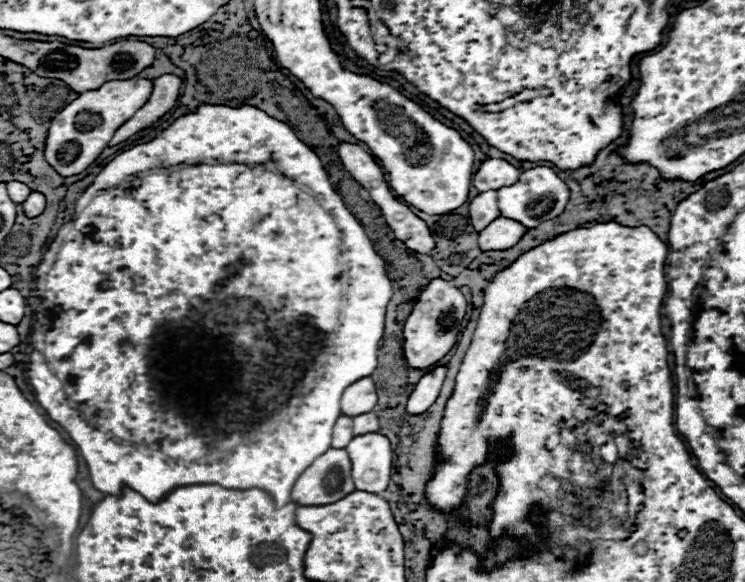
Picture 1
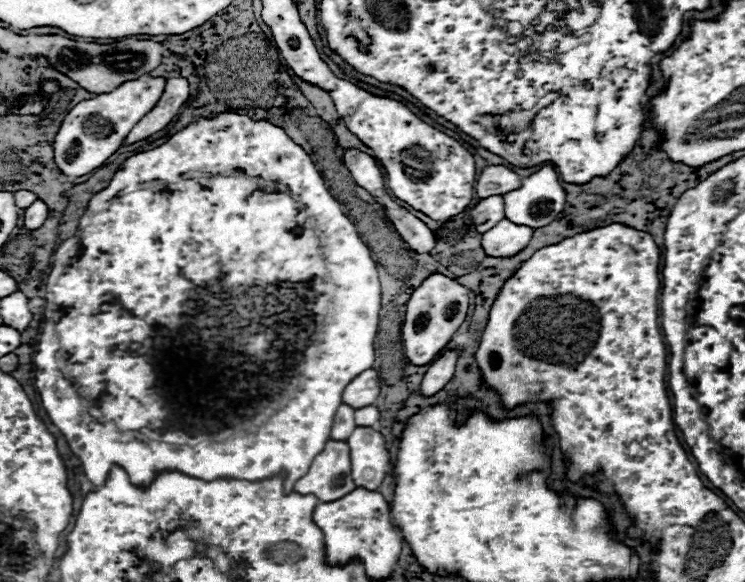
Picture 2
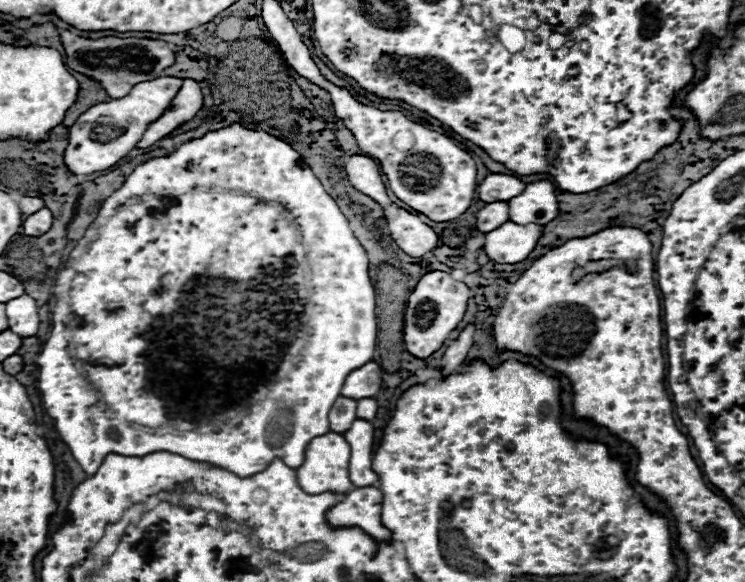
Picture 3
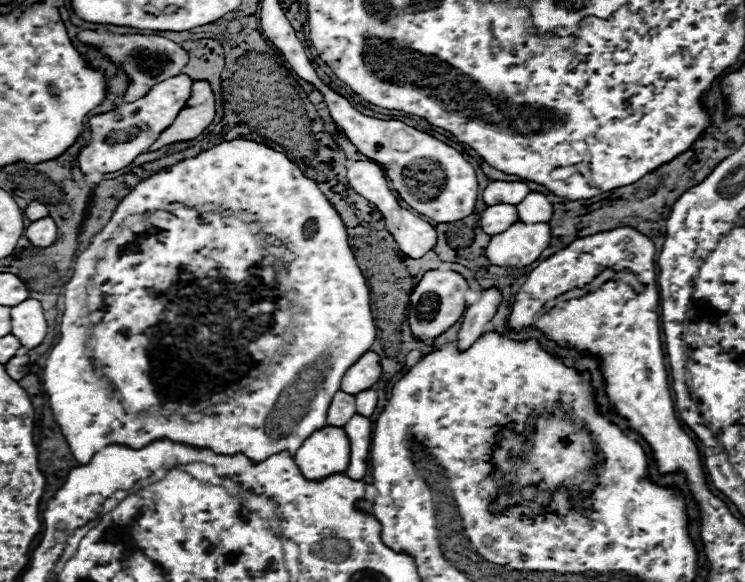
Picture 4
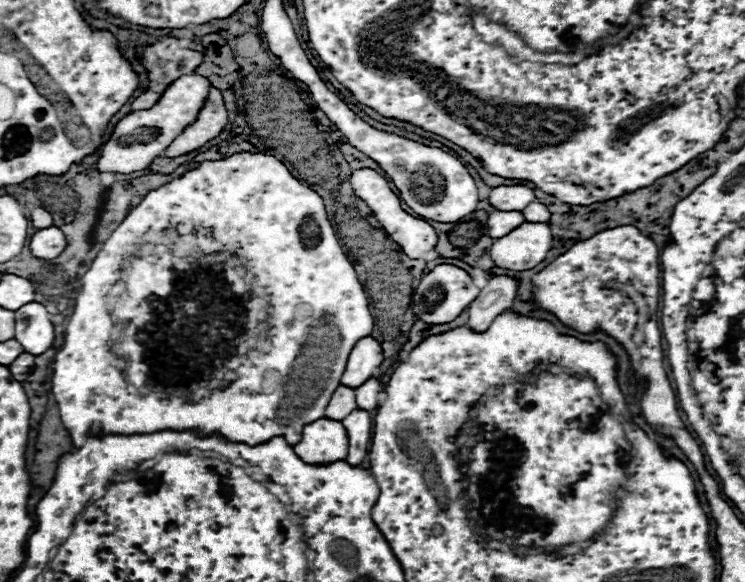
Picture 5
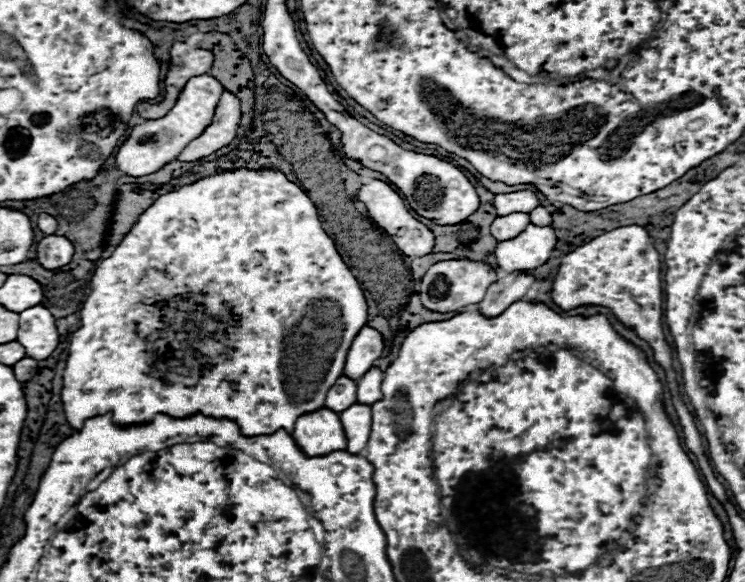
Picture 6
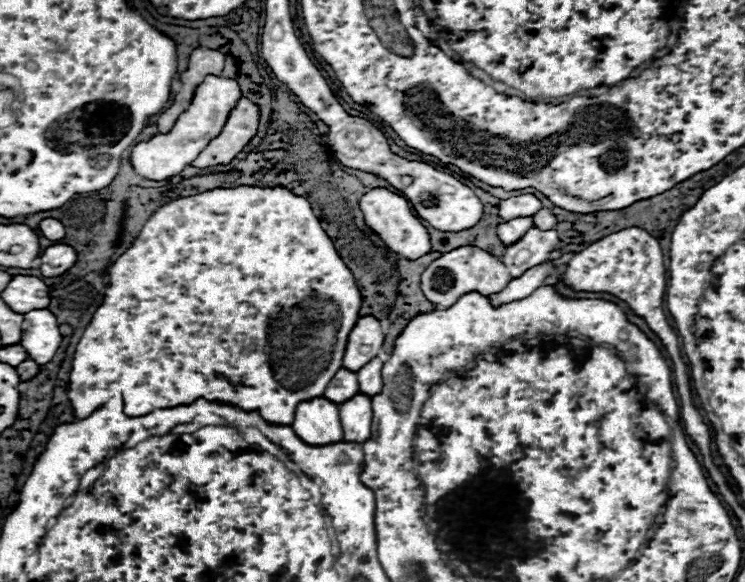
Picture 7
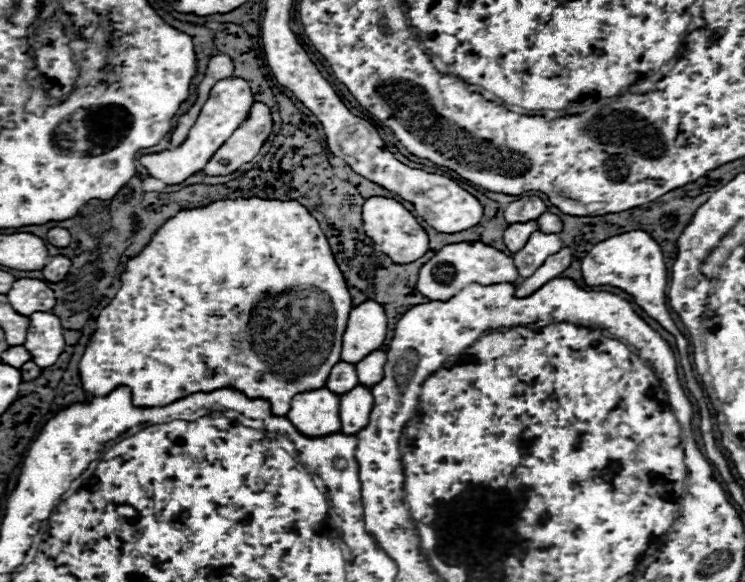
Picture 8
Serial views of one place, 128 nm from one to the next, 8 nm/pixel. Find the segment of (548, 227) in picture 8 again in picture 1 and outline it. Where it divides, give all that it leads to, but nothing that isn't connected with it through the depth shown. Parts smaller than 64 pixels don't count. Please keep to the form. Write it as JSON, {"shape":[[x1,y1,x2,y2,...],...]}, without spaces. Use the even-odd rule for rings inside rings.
{"shape":[[536,166,530,170,524,170,518,178,516,184,498,188,498,204,500,204,500,214,508,216,510,220,520,220,526,228,536,228,538,224,556,218,558,214,564,212,564,206,570,198,570,190,558,174,548,168,548,166]]}

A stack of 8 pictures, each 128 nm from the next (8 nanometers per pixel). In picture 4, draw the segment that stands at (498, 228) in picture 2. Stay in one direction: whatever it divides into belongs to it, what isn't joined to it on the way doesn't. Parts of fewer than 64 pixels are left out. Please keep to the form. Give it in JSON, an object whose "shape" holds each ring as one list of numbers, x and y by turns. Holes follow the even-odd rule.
{"shape":[[514,222,502,234,492,236,486,246,486,258,496,266,528,266,550,244,550,226,546,222]]}

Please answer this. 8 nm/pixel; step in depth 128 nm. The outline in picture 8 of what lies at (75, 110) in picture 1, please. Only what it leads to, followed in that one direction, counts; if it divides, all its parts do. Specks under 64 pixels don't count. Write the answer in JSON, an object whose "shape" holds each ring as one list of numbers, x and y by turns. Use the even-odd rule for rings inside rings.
{"shape":[[224,78,212,86,212,92,208,100,204,102,204,108,200,110,200,116,188,132,188,140,180,144,180,148,166,148,162,152,142,154,140,164,148,170,148,174,156,180,162,180,164,184,178,184,184,182,188,176,200,172,204,164,210,160,210,156,232,136,232,132,238,128,238,124,248,116,250,106,254,98,250,92,250,86,242,78]]}

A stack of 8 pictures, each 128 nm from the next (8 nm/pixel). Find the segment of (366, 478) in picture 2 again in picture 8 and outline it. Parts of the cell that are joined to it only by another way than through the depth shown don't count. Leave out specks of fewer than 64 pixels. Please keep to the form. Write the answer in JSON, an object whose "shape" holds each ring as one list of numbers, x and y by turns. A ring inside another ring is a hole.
{"shape":[[356,386,352,392,346,392,340,396,340,422,342,422,342,432,348,436,358,434,370,418,374,406,374,396,368,388]]}

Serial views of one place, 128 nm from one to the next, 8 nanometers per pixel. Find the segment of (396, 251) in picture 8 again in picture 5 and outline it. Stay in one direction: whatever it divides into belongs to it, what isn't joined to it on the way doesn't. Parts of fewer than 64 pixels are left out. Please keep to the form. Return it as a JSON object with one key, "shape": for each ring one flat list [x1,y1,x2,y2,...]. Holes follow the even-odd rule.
{"shape":[[360,168,360,170,354,170,354,172,352,172,350,184,352,184,352,188,354,188,354,194,356,194,358,198,362,198,362,200,370,206,370,210,372,210,374,216,376,216,376,220,384,226,384,230,390,234,390,238,392,238,396,244,400,244,400,248,404,250,404,254,406,254,408,258,420,260,420,258,424,258,428,252,434,250,436,240,438,240,438,238,436,238,436,230,434,230,428,222,424,222,424,220,420,220,420,218,414,218,414,216,410,216,408,212,402,210,398,196,390,190,390,184,388,184,388,180,386,180,384,176,380,176,376,170]]}

